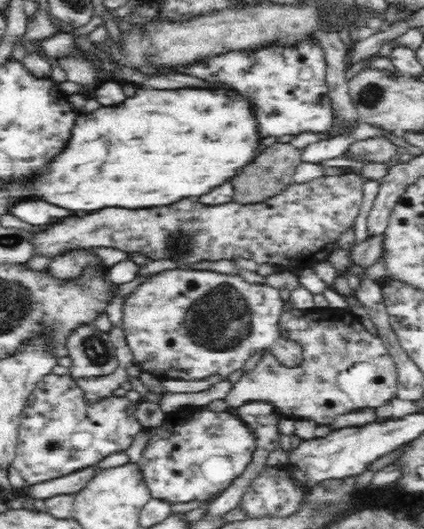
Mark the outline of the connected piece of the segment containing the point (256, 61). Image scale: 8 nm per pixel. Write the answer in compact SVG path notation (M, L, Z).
M309 35L293 46L271 44L257 50L231 50L197 62L153 70L159 74L181 74L203 80L209 86L221 86L243 96L255 114L259 138L299 134L307 131L325 132L332 125L332 110L327 86L327 61L318 39Z

